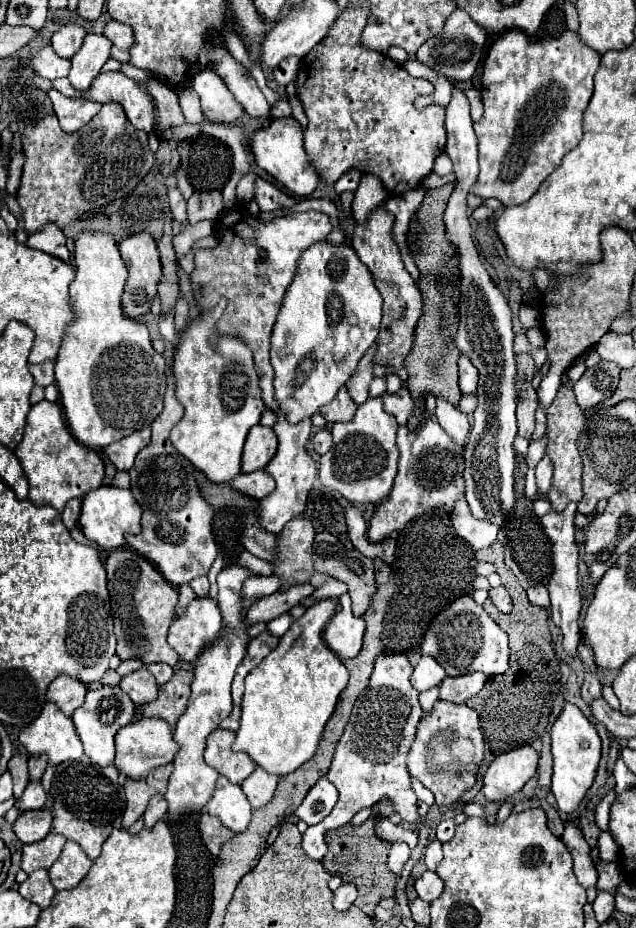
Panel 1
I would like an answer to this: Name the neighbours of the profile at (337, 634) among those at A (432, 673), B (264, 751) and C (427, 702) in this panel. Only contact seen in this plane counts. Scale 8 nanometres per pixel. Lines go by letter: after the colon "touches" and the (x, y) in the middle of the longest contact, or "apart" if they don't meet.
A: apart
B: touches (324, 629)
C: apart

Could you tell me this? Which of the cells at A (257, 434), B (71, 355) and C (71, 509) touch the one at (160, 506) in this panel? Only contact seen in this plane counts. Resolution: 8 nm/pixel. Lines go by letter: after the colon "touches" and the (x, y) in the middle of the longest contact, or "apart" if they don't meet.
A: apart
B: touches (163, 396)
C: apart

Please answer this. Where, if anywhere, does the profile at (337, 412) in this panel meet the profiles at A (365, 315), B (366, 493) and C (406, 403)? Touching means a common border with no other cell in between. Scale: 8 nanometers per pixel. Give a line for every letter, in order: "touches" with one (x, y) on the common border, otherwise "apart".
A: touches (331, 400)
B: touches (347, 420)
C: apart

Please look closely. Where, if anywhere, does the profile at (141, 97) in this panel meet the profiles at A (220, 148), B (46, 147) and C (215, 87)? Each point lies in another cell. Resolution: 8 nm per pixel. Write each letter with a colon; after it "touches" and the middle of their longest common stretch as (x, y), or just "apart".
A: apart
B: touches (126, 116)
C: apart

